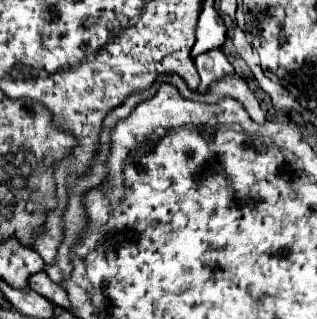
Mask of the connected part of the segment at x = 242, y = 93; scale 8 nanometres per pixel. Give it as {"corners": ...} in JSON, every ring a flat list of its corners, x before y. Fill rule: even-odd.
{"corners":[[237,73,227,75,227,77,223,77,223,79,215,81,215,83,207,89,207,93,201,93,201,95,197,97,197,101,205,101,205,103,213,101,213,103,215,103,219,97,225,97,225,95,229,95,229,97,237,99,239,103,243,103,243,107,247,109,247,113,251,115,253,121,257,121,257,123,263,123,263,121,265,121,265,113,261,111,261,105,259,105,259,101,257,101,257,97,255,97,253,91,249,89,247,81,245,81,243,77,239,77]]}

